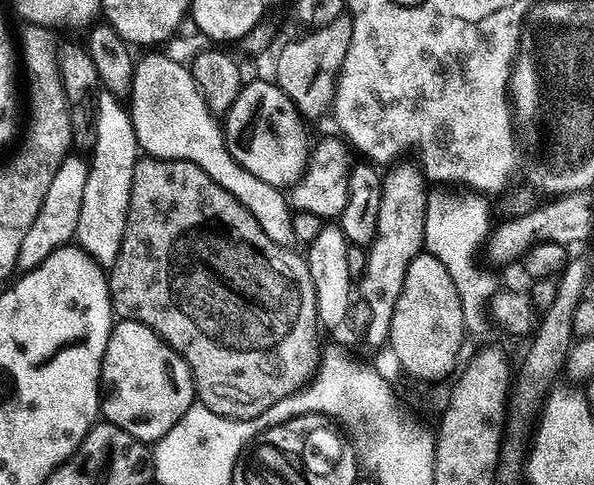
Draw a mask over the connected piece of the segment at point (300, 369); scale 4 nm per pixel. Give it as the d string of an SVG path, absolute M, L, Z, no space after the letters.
M140 158L133 170L133 190L129 194L129 214L125 222L125 238L121 242L121 250L117 254L115 263L109 272L111 286L111 311L119 320L136 320L149 326L156 334L165 340L172 350L186 362L195 379L195 395L198 403L203 404L213 414L221 414L230 420L245 420L248 416L261 414L267 407L273 406L279 399L291 396L301 391L312 380L319 370L321 341L319 332L321 325L317 314L317 298L313 290L313 278L309 274L309 266L302 255L285 246L277 246L265 230L201 166L184 160L157 160L154 158Z

